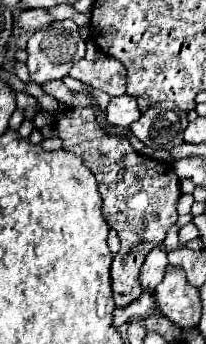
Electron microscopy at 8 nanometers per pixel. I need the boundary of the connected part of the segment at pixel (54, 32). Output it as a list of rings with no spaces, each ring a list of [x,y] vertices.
[[[57,20],[45,30],[37,30],[27,42],[27,68],[29,78],[35,84],[45,84],[55,78],[63,78],[69,70],[85,56],[85,42],[79,34],[79,28],[73,20]]]

